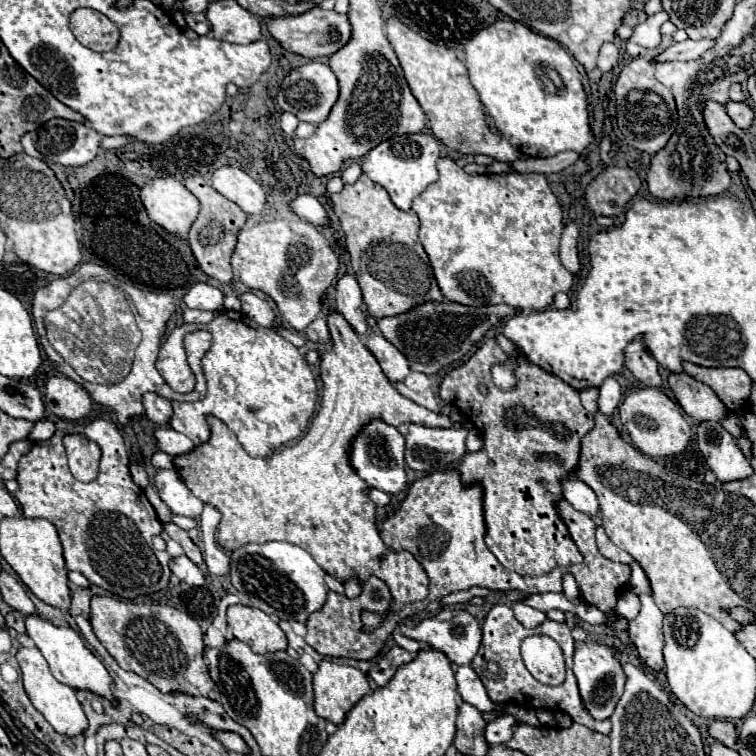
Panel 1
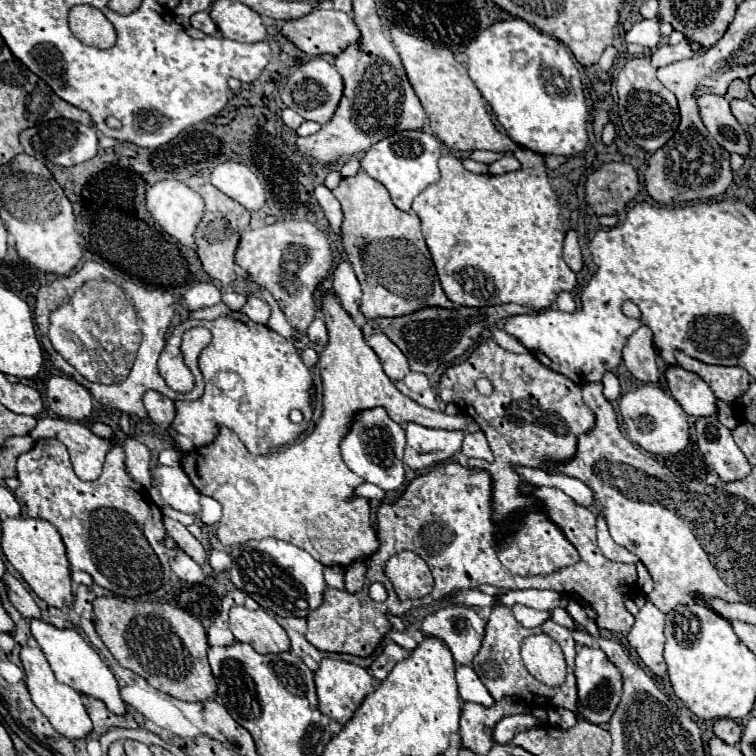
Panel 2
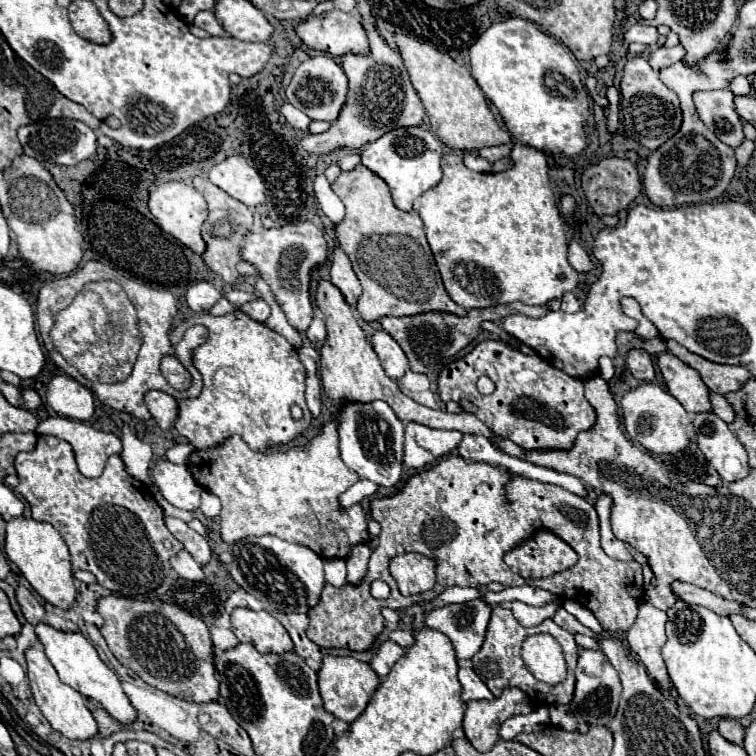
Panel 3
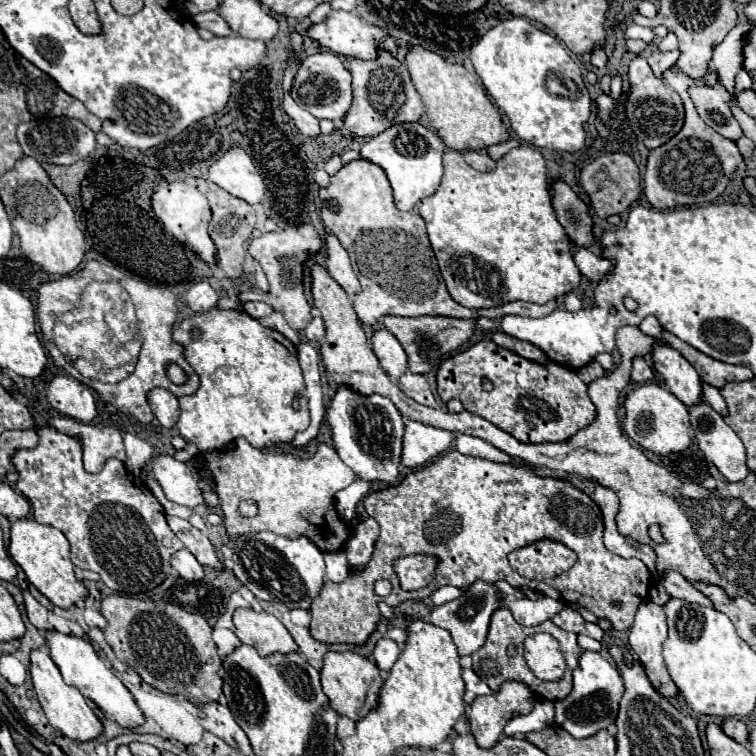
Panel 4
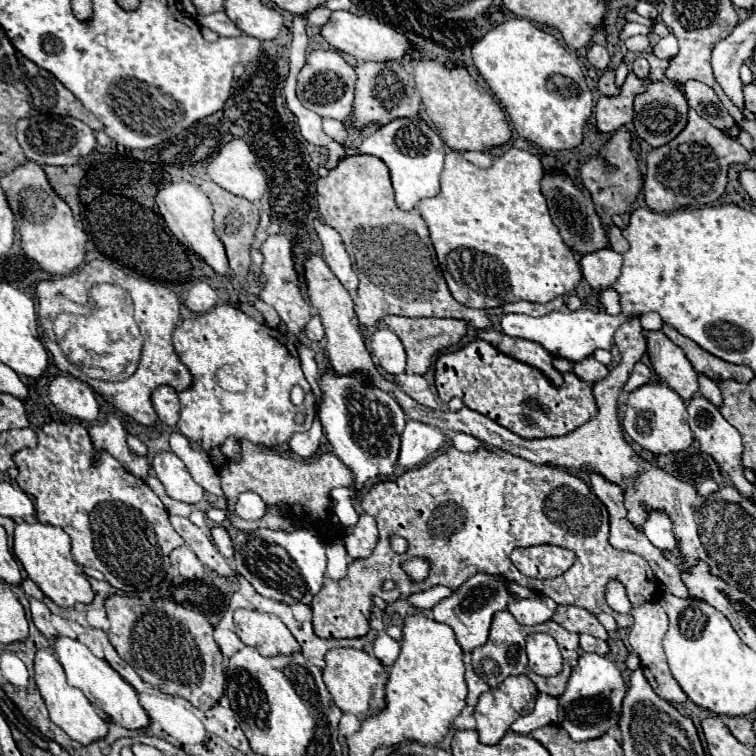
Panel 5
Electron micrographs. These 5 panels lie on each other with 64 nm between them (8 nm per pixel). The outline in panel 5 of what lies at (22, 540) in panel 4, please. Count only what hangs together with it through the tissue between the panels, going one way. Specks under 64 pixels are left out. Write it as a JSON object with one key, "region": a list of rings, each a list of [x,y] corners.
{"region":[[[18,522],[14,532],[14,556],[22,562],[36,586],[60,608],[72,608],[76,602],[92,604],[94,590],[86,574],[80,572],[78,564],[72,560],[70,536],[62,528],[40,522]]]}

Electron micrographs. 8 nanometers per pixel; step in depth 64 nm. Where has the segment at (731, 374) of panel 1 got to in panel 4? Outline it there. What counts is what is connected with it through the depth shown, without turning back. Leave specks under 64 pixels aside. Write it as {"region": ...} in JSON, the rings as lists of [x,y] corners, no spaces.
{"region":[[[664,330],[660,336],[666,344],[670,344],[672,348],[676,348],[700,374],[700,378],[716,388],[722,388],[726,382],[742,382],[742,380],[752,380],[754,374],[748,366],[732,366],[732,364],[724,364],[720,360],[714,360],[710,356],[706,356],[704,352],[692,348],[690,344],[684,344],[684,340],[680,340],[678,336],[672,336],[672,332]]]}

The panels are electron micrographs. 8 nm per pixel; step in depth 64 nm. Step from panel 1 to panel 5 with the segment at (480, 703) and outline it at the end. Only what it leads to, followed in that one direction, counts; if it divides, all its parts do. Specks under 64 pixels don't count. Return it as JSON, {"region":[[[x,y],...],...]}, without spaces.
{"region":[[[466,670],[466,684],[468,684],[466,704],[470,704],[470,706],[476,706],[480,694],[484,694],[484,692],[490,688],[486,682],[482,682],[482,680],[476,676],[474,670]]]}

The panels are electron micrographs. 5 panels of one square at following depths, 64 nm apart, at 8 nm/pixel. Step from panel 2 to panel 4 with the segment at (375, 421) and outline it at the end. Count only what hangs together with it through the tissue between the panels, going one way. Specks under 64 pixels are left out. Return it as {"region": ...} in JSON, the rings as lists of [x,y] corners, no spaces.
{"region":[[[346,384],[336,386],[336,392],[326,406],[326,422],[332,430],[332,442],[340,460],[350,466],[360,480],[382,480],[394,484],[402,454],[404,422],[392,400],[380,394],[364,396]]]}

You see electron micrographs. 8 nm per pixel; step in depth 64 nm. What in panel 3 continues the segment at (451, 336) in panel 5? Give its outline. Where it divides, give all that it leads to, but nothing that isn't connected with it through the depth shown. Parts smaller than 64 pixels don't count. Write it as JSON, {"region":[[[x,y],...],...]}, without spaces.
{"region":[[[512,302],[512,304],[482,308],[482,310],[468,310],[468,316],[454,316],[454,314],[446,314],[446,312],[426,312],[426,314],[406,316],[406,318],[382,318],[382,328],[400,344],[400,348],[408,356],[412,372],[430,374],[436,368],[438,358],[456,356],[462,348],[466,348],[470,344],[470,340],[476,338],[482,320],[498,322],[510,314],[542,318],[546,312],[548,312],[548,306],[528,306],[528,304]]]}

